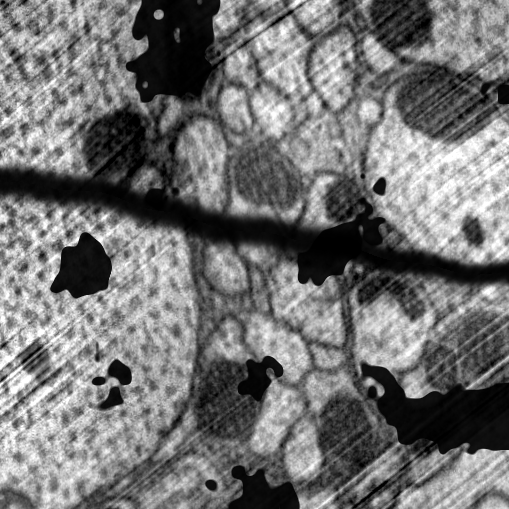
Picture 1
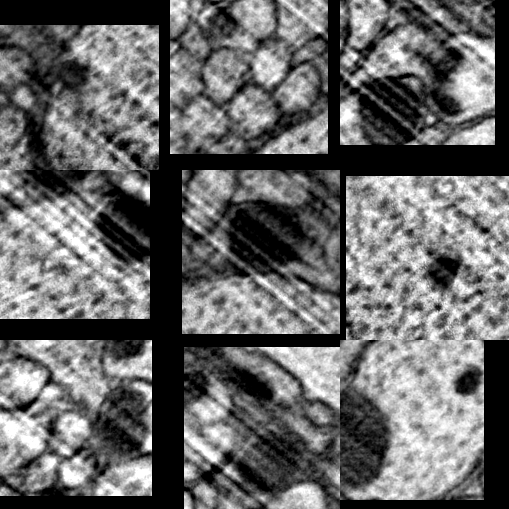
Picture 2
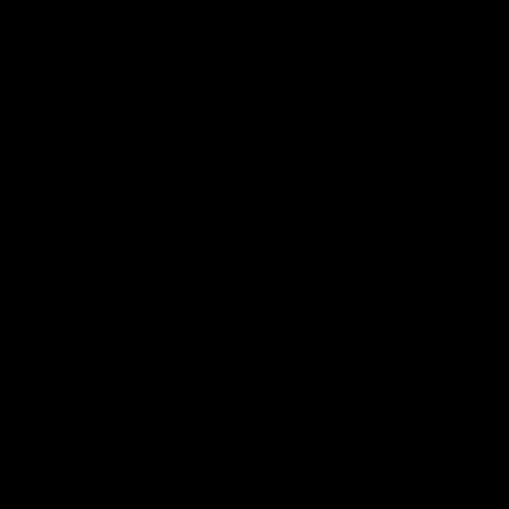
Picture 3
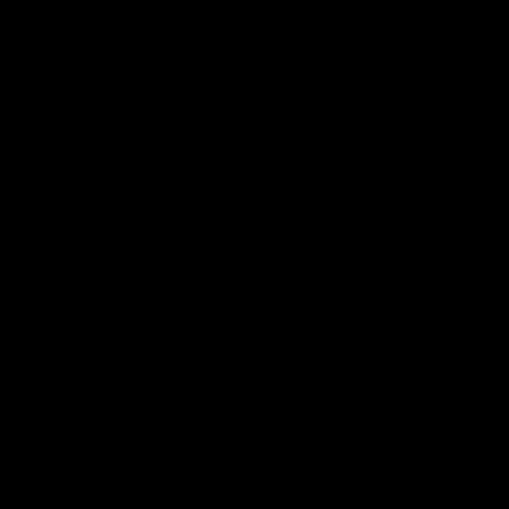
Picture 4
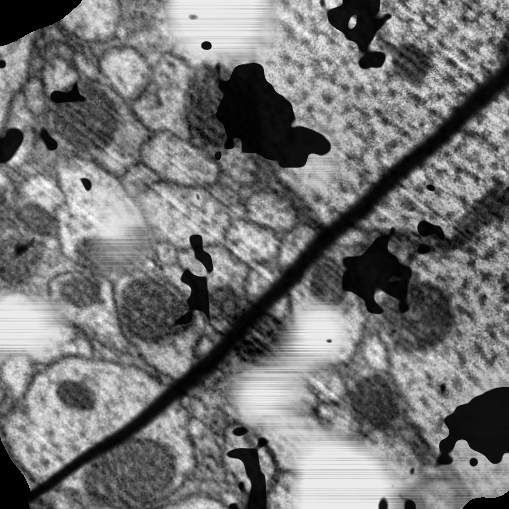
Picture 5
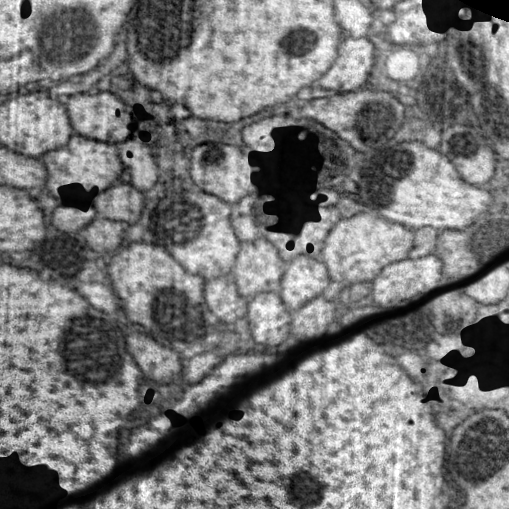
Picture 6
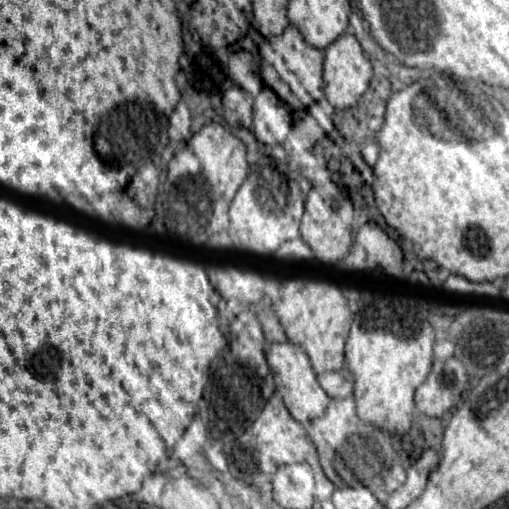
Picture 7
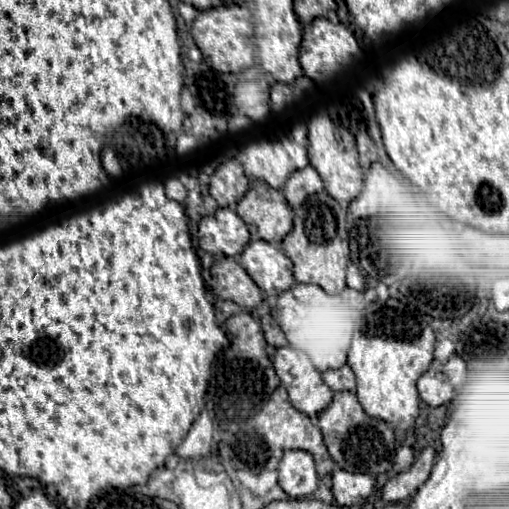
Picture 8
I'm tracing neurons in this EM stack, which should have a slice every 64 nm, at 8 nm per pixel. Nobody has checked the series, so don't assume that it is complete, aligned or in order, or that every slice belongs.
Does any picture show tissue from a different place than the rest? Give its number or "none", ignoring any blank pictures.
none

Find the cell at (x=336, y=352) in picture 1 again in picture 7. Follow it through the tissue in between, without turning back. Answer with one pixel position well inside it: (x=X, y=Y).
(x=335, y=385)

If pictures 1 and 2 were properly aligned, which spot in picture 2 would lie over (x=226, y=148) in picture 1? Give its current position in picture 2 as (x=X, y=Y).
(x=111, y=468)

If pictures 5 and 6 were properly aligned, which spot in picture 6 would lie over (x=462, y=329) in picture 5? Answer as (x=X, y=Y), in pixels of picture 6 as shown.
(x=49, y=372)

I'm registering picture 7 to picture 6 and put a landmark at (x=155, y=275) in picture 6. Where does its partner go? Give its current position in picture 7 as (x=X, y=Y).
(x=216, y=172)

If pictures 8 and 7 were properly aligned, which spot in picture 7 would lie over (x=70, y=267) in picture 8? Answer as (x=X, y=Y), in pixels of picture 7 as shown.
(x=77, y=273)

